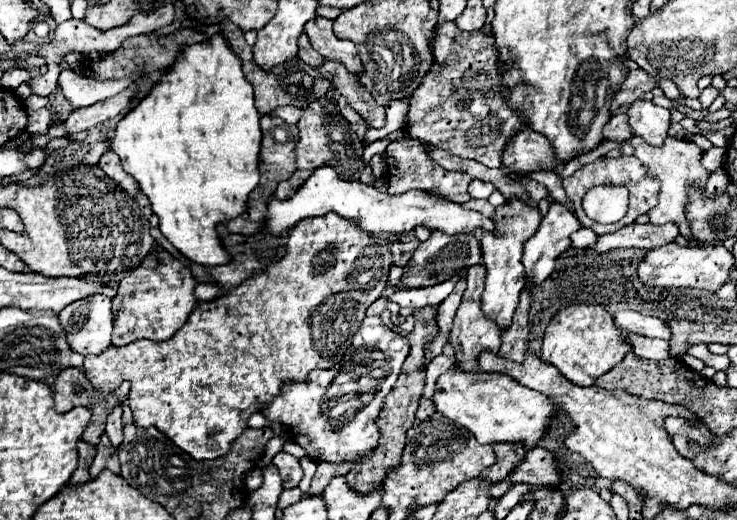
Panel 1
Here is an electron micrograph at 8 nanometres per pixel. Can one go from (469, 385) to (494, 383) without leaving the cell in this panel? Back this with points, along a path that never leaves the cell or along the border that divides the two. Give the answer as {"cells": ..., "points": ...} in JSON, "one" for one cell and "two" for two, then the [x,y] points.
{"cells":"one","points":[[481,388]]}

